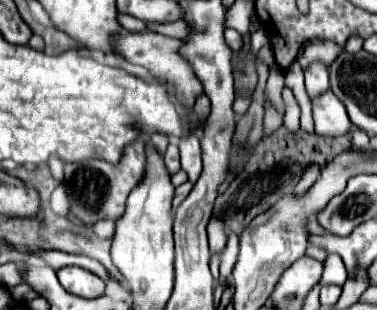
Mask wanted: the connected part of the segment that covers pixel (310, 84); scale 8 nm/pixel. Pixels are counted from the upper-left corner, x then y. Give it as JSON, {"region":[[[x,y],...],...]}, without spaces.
{"region":[[[313,61],[305,69],[305,87],[311,97],[321,95],[321,91],[329,89],[329,67],[321,61]]]}

